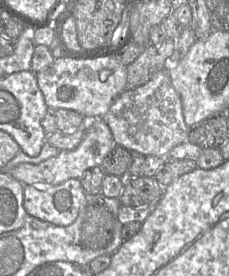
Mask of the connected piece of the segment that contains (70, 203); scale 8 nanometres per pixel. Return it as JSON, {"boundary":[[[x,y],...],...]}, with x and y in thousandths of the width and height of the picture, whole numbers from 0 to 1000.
{"boundary":[[[301,649],[253,670],[105,670],[100,743],[114,768],[253,819],[314,812],[380,699],[349,649]]]}

